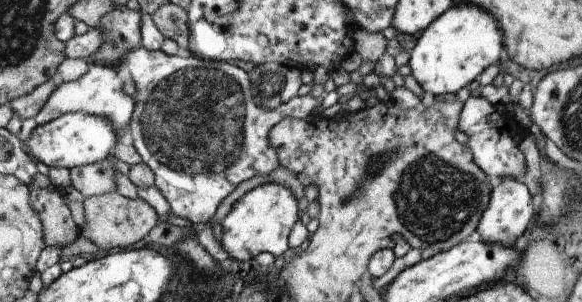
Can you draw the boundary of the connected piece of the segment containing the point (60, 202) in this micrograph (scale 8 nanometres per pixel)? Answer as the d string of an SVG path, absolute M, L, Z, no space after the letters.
M50 185L30 190L30 200L42 221L47 246L64 246L79 237L79 227L58 189Z

